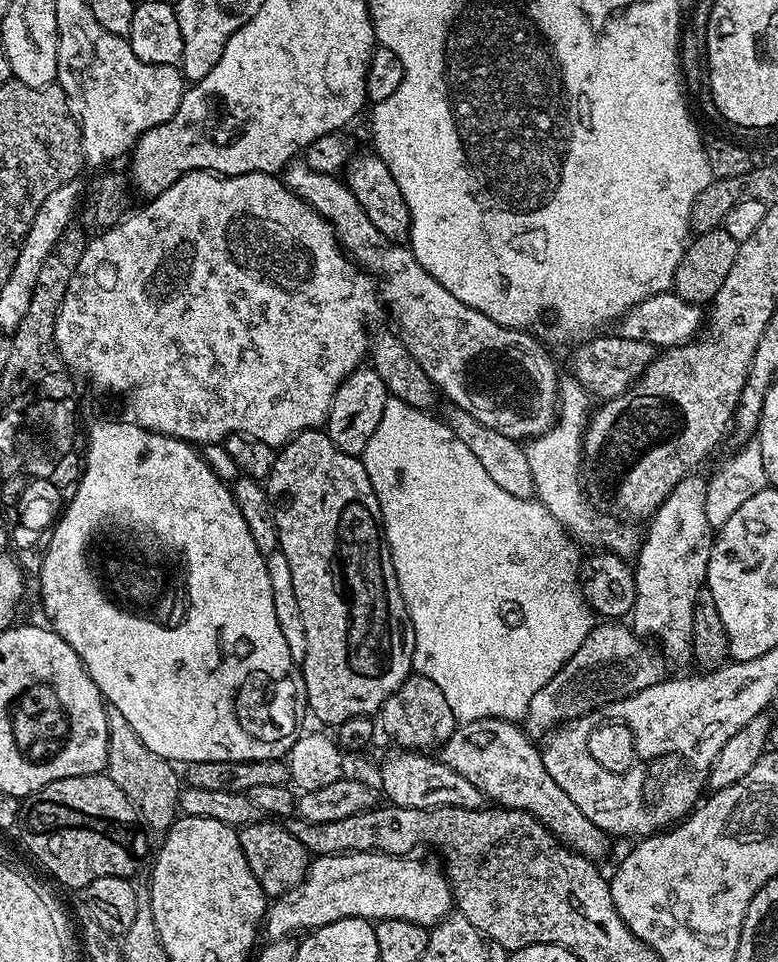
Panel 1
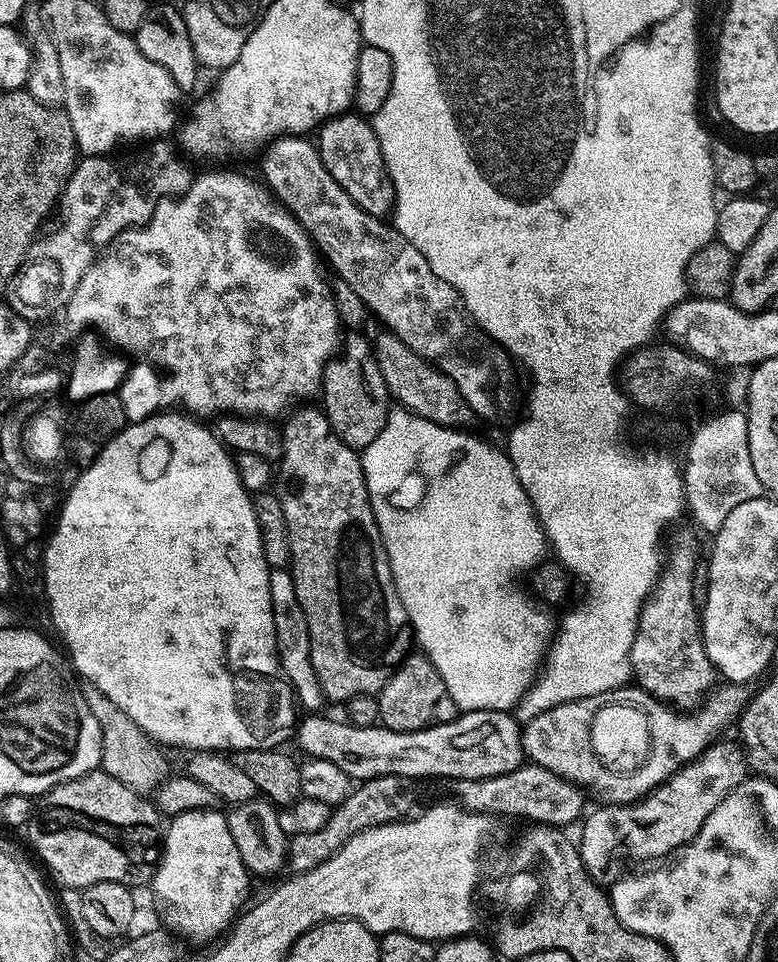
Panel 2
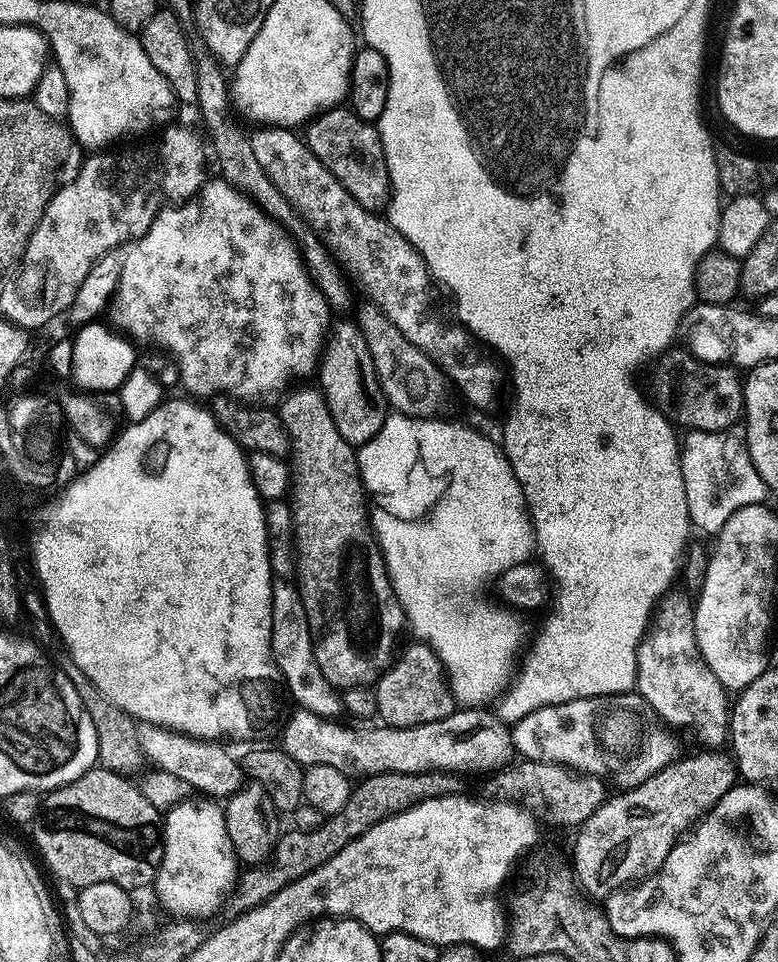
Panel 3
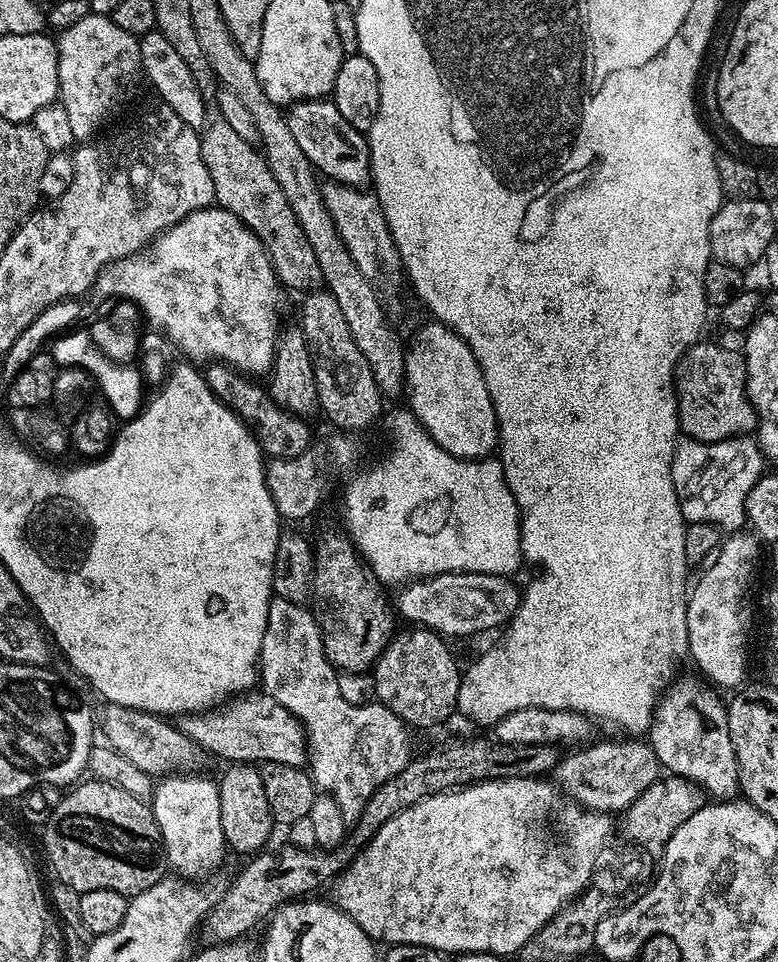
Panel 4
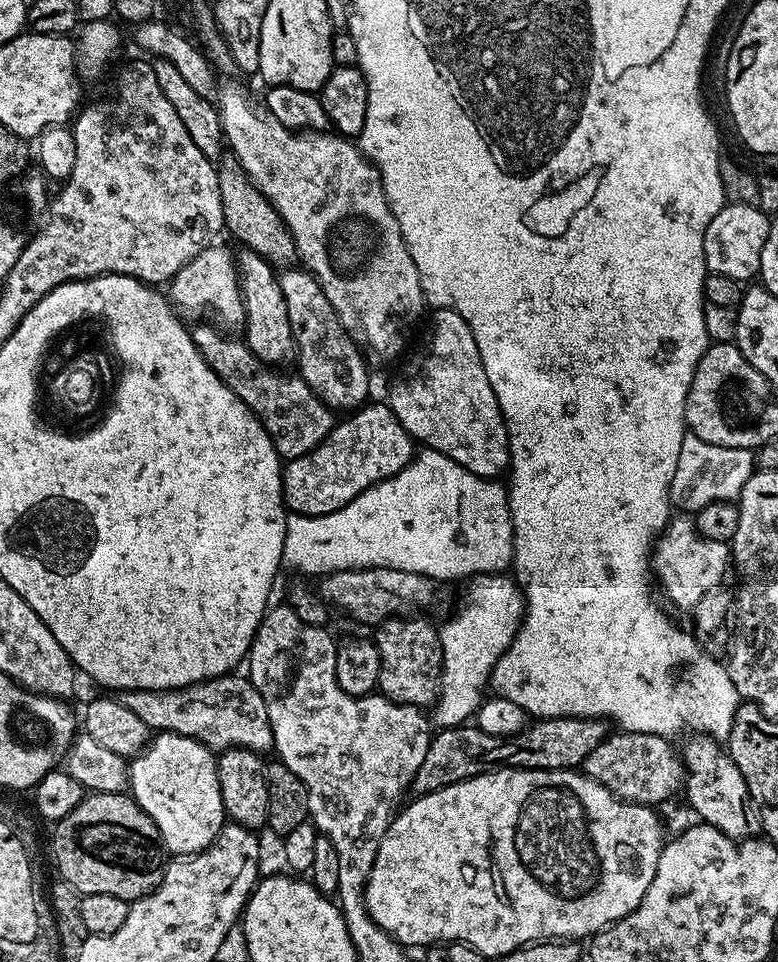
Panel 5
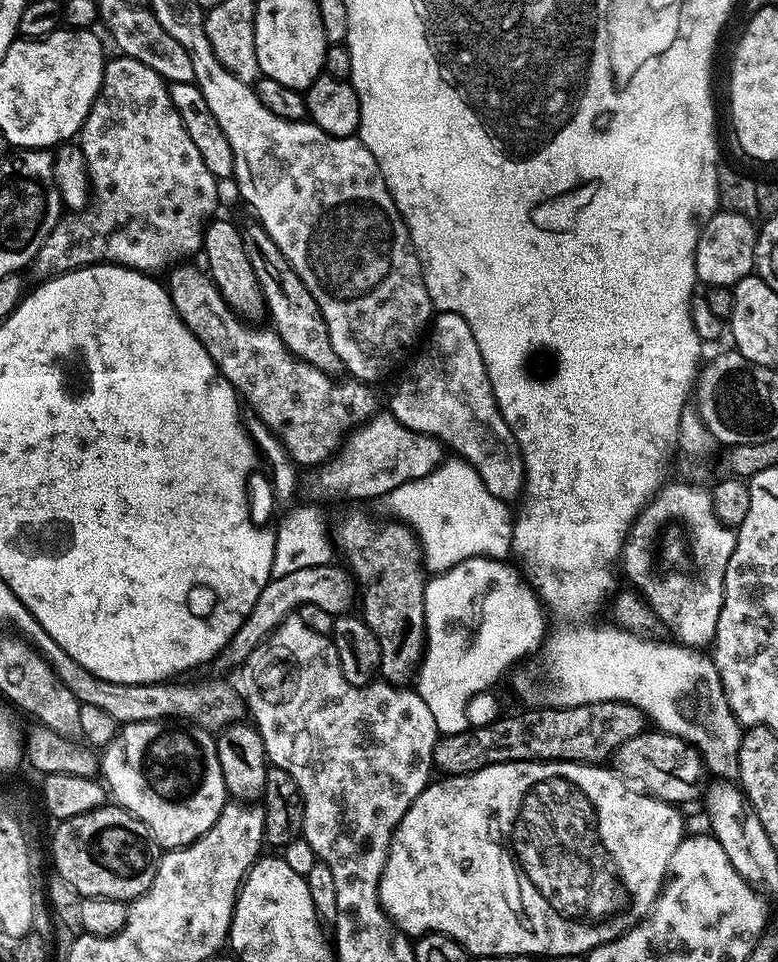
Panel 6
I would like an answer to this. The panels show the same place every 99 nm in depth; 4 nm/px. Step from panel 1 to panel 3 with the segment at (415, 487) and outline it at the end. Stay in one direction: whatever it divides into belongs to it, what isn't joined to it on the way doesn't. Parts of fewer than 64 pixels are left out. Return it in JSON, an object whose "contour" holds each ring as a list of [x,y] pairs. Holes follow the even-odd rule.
{"contour":[[[392,412],[386,418],[382,430],[370,438],[370,442],[359,445],[356,460],[360,464],[360,481],[364,484],[364,491],[367,493],[366,500],[370,505],[370,523],[373,532],[376,533],[376,543],[380,546],[380,553],[384,555],[384,564],[388,567],[388,577],[392,583],[394,594],[404,611],[404,619],[407,627],[417,641],[429,644],[438,654],[443,662],[449,676],[449,683],[452,686],[452,695],[456,697],[461,705],[470,706],[472,702],[484,700],[488,695],[499,693],[509,681],[513,666],[512,658],[520,646],[520,632],[515,628],[516,620],[512,616],[499,616],[492,612],[472,612],[469,616],[463,616],[456,604],[447,600],[448,591],[451,588],[472,588],[483,580],[491,581],[493,578],[502,575],[510,566],[529,563],[534,552],[534,537],[532,535],[532,521],[528,515],[528,506],[524,502],[522,486],[510,466],[510,462],[504,456],[504,449],[499,443],[496,444],[488,436],[475,432],[472,428],[463,428],[460,424],[451,424],[448,420],[441,418],[425,418],[422,416],[404,416],[401,412]]]}

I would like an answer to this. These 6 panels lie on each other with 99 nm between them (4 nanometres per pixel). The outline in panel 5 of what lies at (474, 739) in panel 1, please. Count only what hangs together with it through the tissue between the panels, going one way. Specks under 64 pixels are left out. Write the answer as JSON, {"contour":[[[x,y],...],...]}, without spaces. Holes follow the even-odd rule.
{"contour":[[[229,674],[191,684],[189,688],[170,690],[130,690],[119,693],[118,699],[153,733],[173,732],[194,738],[213,750],[249,748],[264,754],[272,748],[272,727],[266,714],[266,702],[247,675]]]}

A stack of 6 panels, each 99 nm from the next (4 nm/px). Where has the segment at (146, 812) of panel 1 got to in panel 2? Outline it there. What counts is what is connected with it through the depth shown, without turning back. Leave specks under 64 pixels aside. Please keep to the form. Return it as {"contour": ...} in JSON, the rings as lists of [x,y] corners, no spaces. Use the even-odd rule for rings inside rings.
{"contour":[[[87,682],[83,683],[80,689],[84,701],[90,707],[91,714],[100,726],[101,769],[140,796],[146,798],[153,795],[170,774],[168,762],[163,754],[165,751],[151,736],[142,731],[141,727],[124,710],[111,702],[102,690]]]}

